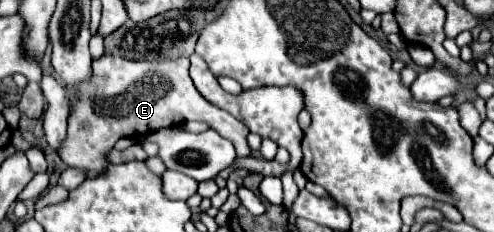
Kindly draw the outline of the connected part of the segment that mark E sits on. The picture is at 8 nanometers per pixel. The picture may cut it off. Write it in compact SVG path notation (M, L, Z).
M105 54L93 62L93 82L89 82L89 86L81 90L77 102L73 102L73 114L69 116L69 130L65 146L59 150L59 158L69 168L83 170L87 178L97 178L111 166L107 154L119 138L181 126L189 120L207 122L215 132L233 142L237 156L251 154L247 144L249 128L229 112L201 98L189 78L189 58L135 62Z

